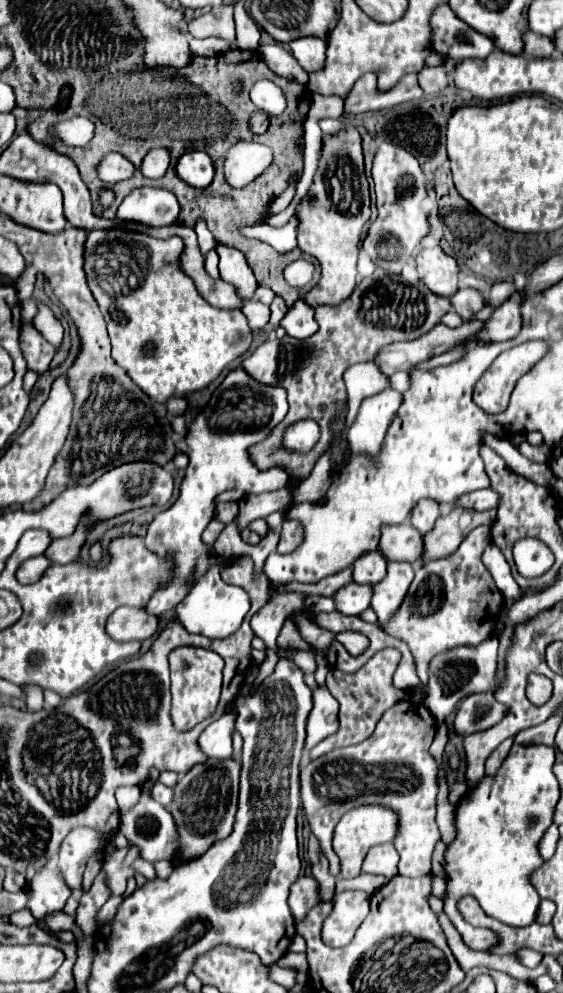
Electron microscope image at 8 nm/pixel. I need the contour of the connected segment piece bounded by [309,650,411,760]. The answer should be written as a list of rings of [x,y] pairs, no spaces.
[[[381,650],[375,658],[371,658],[361,670],[357,670],[355,674],[343,674],[335,668],[329,670],[327,674],[327,688],[331,690],[333,696],[337,696],[339,704],[341,704],[341,710],[339,710],[339,730],[325,738],[323,742],[319,742],[311,752],[309,752],[309,758],[319,758],[327,752],[331,752],[333,748],[339,748],[339,746],[351,746],[351,744],[357,744],[357,742],[363,742],[367,740],[377,722],[381,720],[383,712],[387,712],[391,706],[395,706],[397,702],[401,700],[411,700],[409,692],[405,690],[399,690],[393,686],[393,672],[399,664],[399,652],[397,650]]]

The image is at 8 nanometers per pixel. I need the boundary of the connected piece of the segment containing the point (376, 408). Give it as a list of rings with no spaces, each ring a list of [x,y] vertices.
[[[383,390],[361,402],[357,418],[347,432],[351,452],[375,454],[389,428],[397,408],[401,404],[401,394],[395,390]]]

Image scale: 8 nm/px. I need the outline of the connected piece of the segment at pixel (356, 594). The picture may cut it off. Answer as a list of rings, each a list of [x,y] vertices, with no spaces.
[[[349,582],[333,594],[333,600],[335,600],[335,608],[341,614],[359,616],[371,602],[371,584]]]

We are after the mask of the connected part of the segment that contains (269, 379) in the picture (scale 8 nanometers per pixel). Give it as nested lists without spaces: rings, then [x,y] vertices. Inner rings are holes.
[[[381,268],[375,270],[373,276],[361,280],[353,292],[341,306],[317,306],[315,318],[319,324],[319,332],[307,340],[291,340],[291,346],[273,346],[273,340],[265,340],[257,346],[257,350],[243,360],[243,370],[249,372],[255,380],[271,386],[283,386],[289,394],[289,414],[275,428],[271,438],[263,444],[251,448],[251,456],[259,468],[269,466],[285,466],[289,476],[297,480],[305,480],[319,460],[323,450],[329,444],[331,418],[341,412],[347,404],[343,372],[357,362],[373,360],[379,348],[397,342],[397,340],[413,340],[429,332],[439,318],[451,310],[449,298],[435,296],[425,288],[423,282],[407,284],[397,274],[387,274]],[[301,420],[313,420],[321,428],[319,442],[309,452],[293,452],[289,448],[279,448],[279,438],[291,424]]]

